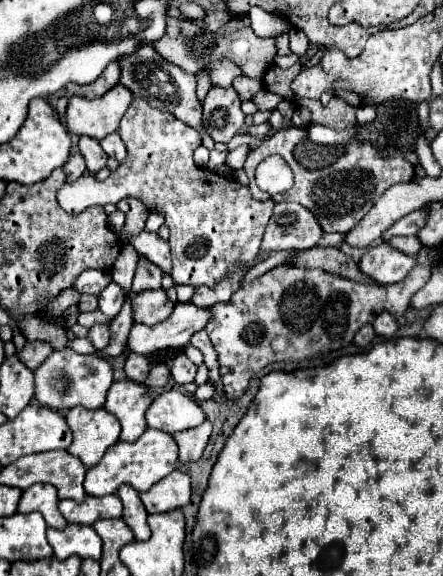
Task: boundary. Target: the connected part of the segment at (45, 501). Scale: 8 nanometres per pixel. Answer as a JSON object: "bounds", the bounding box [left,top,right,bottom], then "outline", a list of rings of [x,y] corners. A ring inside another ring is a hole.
{"bounds":[18,483,66,529],"outline":[[[36,483],[22,493],[18,513],[34,513],[34,511],[42,513],[50,527],[54,527],[54,529],[64,529],[66,527],[66,519],[58,511],[56,489],[52,485]]]}

